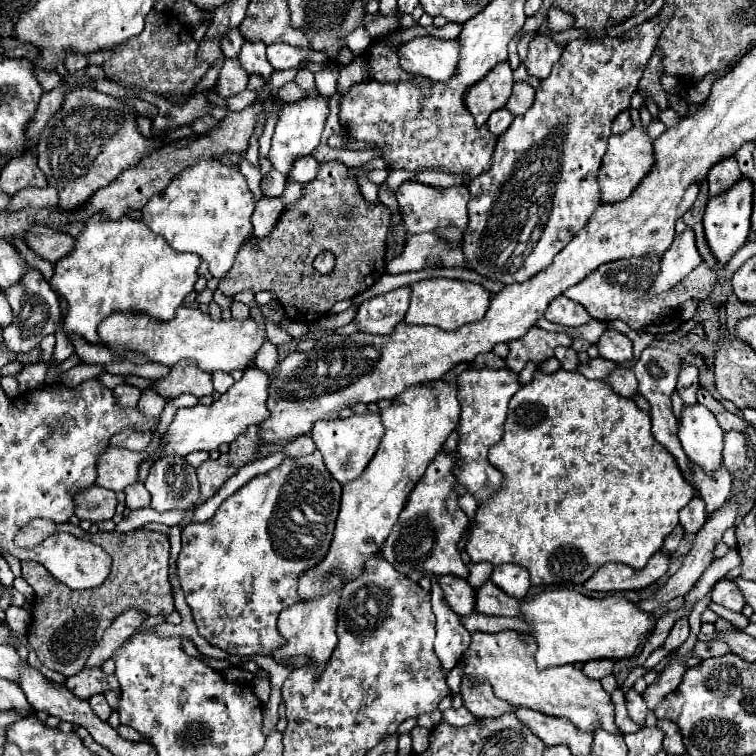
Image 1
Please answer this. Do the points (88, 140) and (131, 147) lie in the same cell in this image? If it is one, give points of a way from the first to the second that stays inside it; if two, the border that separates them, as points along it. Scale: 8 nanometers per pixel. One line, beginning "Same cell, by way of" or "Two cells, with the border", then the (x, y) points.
Same cell, by way of (109, 144)

